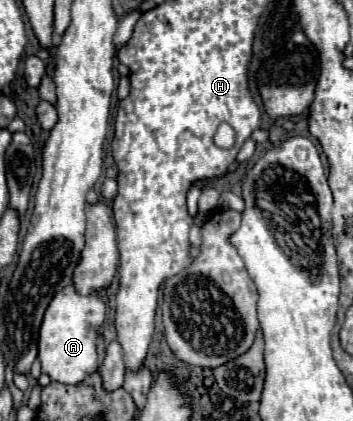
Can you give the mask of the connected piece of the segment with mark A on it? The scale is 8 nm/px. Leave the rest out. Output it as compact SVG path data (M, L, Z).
M73 286L59 290L49 302L39 330L39 360L43 372L49 374L51 380L63 384L79 384L81 380L91 376L91 372L99 368L95 340L103 320L105 304L97 294L79 296Z

